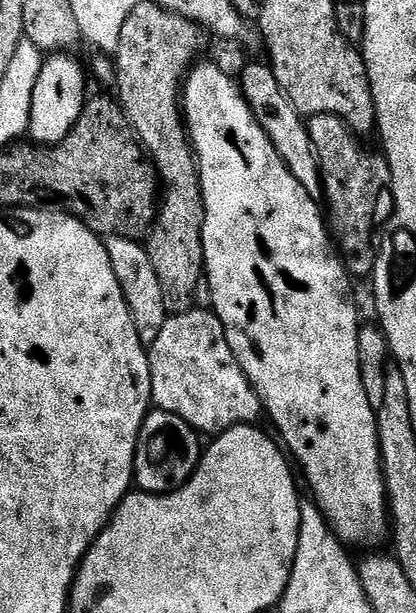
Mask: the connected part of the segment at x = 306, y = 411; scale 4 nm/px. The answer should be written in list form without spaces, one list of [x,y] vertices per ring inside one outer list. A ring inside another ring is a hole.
[[[197,62],[195,66],[189,70],[186,78],[182,83],[182,123],[186,128],[187,138],[190,140],[191,150],[194,152],[194,158],[197,168],[200,173],[200,188],[202,189],[202,197],[204,198],[204,228],[202,229],[202,245],[204,246],[204,274],[206,276],[206,287],[212,290],[212,303],[210,303],[211,310],[215,311],[216,316],[222,321],[224,332],[226,333],[226,341],[230,341],[230,349],[234,349],[234,357],[238,361],[238,365],[242,365],[242,369],[246,373],[246,377],[250,381],[250,385],[256,390],[256,396],[260,399],[261,408],[272,418],[274,426],[280,430],[279,438],[284,438],[283,446],[290,452],[292,450],[291,458],[304,466],[304,475],[308,478],[308,487],[312,490],[311,498],[315,500],[321,511],[324,512],[325,519],[332,524],[337,532],[348,535],[380,535],[385,534],[386,528],[390,523],[390,515],[386,510],[388,501],[388,490],[384,484],[384,467],[380,463],[380,434],[376,428],[376,411],[370,405],[366,397],[366,389],[362,389],[362,373],[360,372],[360,350],[358,349],[358,337],[360,336],[360,329],[362,320],[356,316],[356,307],[352,304],[352,287],[348,284],[350,280],[350,272],[344,266],[344,260],[337,248],[334,246],[334,239],[328,236],[328,227],[324,224],[324,219],[320,216],[320,207],[316,204],[317,200],[310,193],[306,193],[306,189],[302,189],[302,185],[298,181],[298,177],[294,177],[294,173],[290,173],[290,169],[286,165],[286,161],[282,161],[282,157],[278,153],[278,149],[270,141],[270,137],[266,133],[266,129],[259,121],[256,120],[256,115],[252,112],[252,106],[249,105],[248,99],[244,96],[241,84],[236,83],[219,67],[216,63],[200,63]]]

